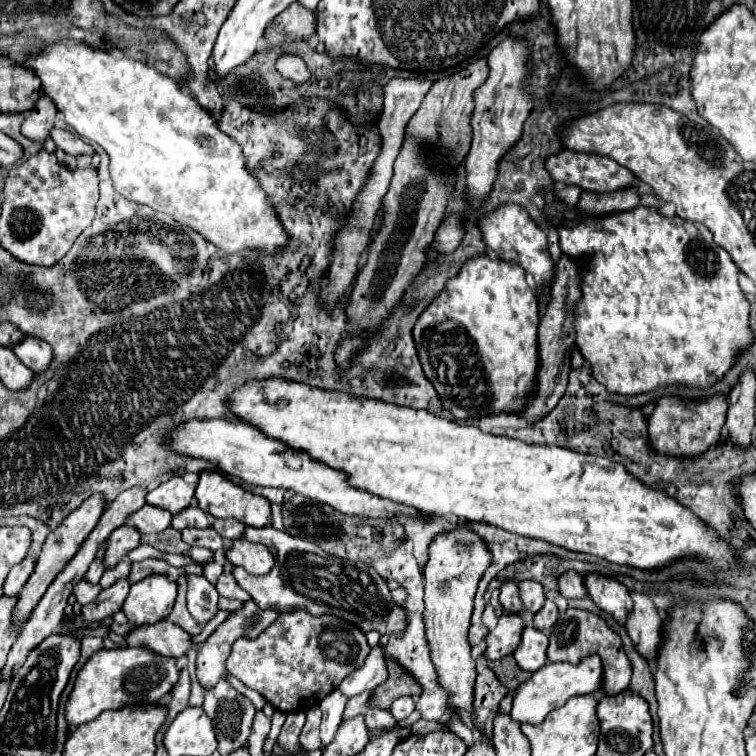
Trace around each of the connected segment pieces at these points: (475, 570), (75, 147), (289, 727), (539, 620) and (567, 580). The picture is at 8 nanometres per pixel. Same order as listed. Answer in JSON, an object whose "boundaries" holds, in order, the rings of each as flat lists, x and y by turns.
{"boundaries":[[[459,524,455,530,437,534,429,544,429,560,425,564,425,626,431,644,431,658,437,666,439,682,451,692,449,706,453,710,467,708,471,712,475,662,467,642,469,618,473,612,473,598,483,572,491,564,491,550,481,536,469,526]],[[53,128,51,130,51,138,55,140,57,148,63,148,67,154,71,156,79,156,79,154,89,154,93,156,93,148,83,140,79,138,77,134,69,132,69,130,61,130,61,128]],[[303,710,287,714,287,720,285,720,281,734,279,734,279,740,277,740,283,750,293,752,299,746,299,734,303,730,303,724,305,724,305,712]],[[545,600,545,606,543,606,543,608,535,614,535,618,533,618,533,626,535,626,537,630,547,630,547,628,551,628,551,626,555,624,557,616,559,616,557,606,555,606,551,600]],[[569,570,563,576,559,576,557,584,559,584,559,590,565,598,585,598,587,596,585,594,587,590,583,586,583,576,577,574,575,570]]]}

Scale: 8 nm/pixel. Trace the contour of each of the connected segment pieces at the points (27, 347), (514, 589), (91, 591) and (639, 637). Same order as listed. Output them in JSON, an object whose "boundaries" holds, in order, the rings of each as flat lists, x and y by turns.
{"boundaries":[[[31,334,23,336,23,340,13,346,13,352,33,372,41,372,41,370,49,368,51,346,47,342,43,342,43,340,39,340,39,338,31,336]],[[505,580,501,584,501,604,505,608,505,612,521,612,523,604,519,598,519,586,515,580]],[[81,578,77,584,73,584,71,594,73,594,73,596,77,598,77,602,83,606,83,604,93,602,93,600,99,596,101,590,103,590,103,588,101,588,99,584,91,584,91,582,87,582,85,578]],[[629,590,633,600,633,610,627,616,627,630,637,650,647,658,655,660,657,648,661,644,661,618,657,614,655,604,643,592]]]}

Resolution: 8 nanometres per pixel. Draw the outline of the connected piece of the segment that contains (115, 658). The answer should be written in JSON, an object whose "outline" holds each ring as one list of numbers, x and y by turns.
{"outline":[[103,648,95,652,79,670,75,688,67,702,67,720,73,726,95,720,105,710,117,710,129,704,157,704,179,680,175,658,159,656,149,648]]}

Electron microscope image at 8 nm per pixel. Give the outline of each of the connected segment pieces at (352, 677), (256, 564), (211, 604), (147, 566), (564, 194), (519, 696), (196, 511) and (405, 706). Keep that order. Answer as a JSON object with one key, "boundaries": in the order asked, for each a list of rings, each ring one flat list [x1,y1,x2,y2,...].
{"boundaries":[[[381,646,371,648,369,656,365,658,363,666,353,670,341,684,339,690,345,696,357,696,365,690,375,690,379,684,387,680,387,664,385,664,385,650]],[[235,540,225,556,231,564,245,568,249,574,267,574,273,568,273,554,265,544]],[[187,576,187,608,199,626,217,614,219,594,205,576]],[[147,558,147,560,141,560,141,562,135,562,133,568,131,568,131,574,129,574,129,584,135,584,139,580,143,580,145,576,151,576,151,574,165,574,169,580,177,582,179,578,179,570,169,566,167,562,163,560,157,560,157,558]],[[565,186,561,192,557,192,559,194,559,198,569,206,569,208,573,208,577,202,579,202,579,196,581,196,581,188,579,186]],[[589,654,585,658,581,658,577,664,571,662,547,662,543,668,539,668,525,684,519,686,515,698,513,698,513,708,511,708,511,716,517,722,529,722,529,724,539,724,543,722,543,718,563,706,571,696,575,694,595,694,601,692,601,684,603,684,603,666,601,666,601,658,595,654]],[[191,504,191,508,185,508,183,512,173,516,173,524,171,524,177,532,185,530,185,528,207,528,211,526,209,522,209,514,203,512,197,504]],[[403,696,403,698,395,700,395,704,391,704,391,714,397,722,405,720,413,710,415,710,415,702,409,696]]]}

